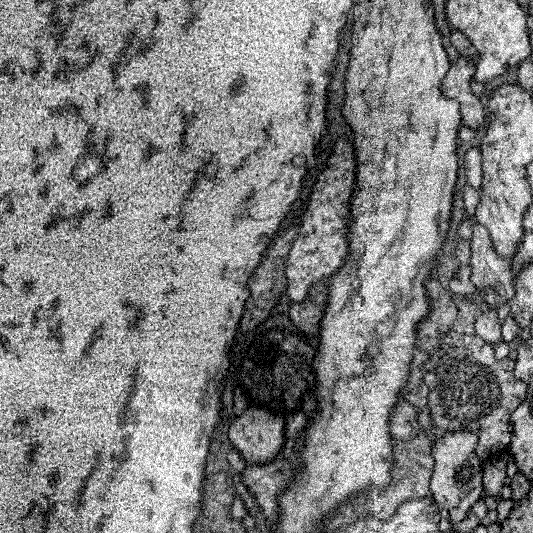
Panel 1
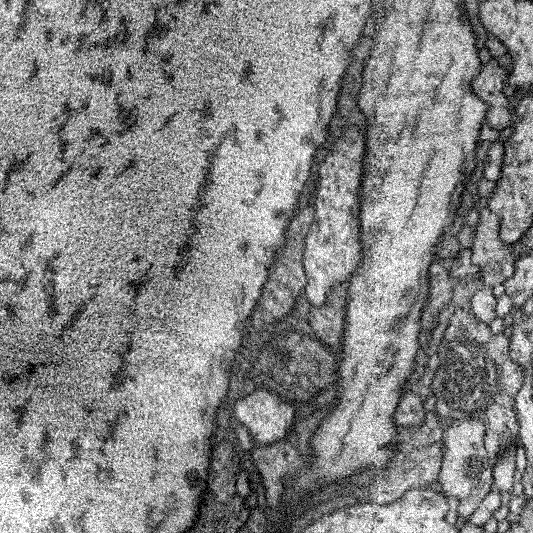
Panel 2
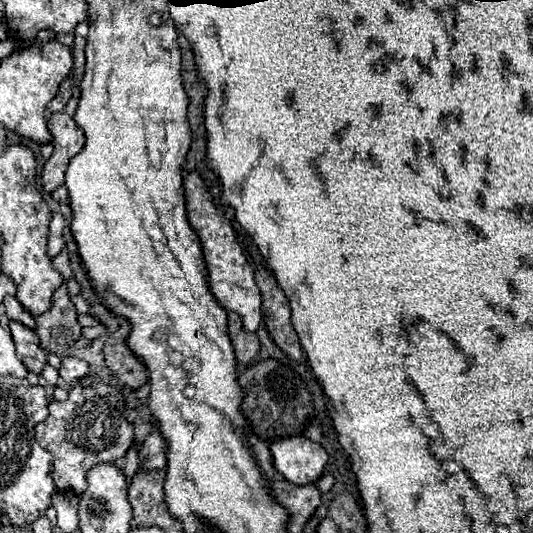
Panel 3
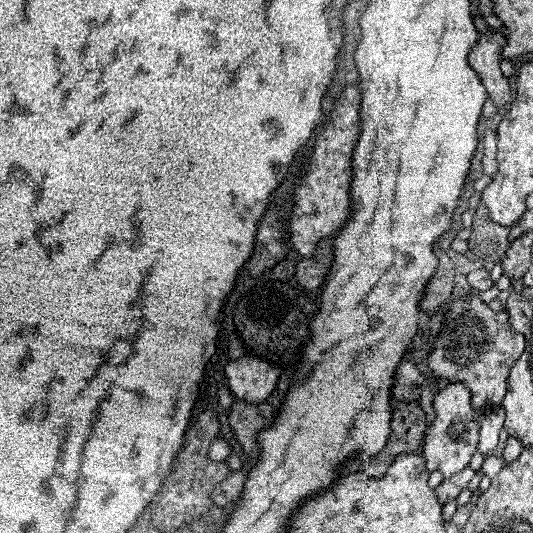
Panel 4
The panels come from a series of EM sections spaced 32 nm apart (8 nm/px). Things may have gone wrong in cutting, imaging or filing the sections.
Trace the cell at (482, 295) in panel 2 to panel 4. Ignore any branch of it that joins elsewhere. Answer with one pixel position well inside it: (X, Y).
(480, 281)

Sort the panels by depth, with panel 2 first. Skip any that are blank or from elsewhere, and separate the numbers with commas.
2, 1, 3, 4

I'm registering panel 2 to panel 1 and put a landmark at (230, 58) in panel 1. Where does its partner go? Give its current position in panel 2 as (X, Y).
(243, 37)

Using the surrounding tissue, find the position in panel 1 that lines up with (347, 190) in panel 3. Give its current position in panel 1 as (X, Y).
(172, 184)

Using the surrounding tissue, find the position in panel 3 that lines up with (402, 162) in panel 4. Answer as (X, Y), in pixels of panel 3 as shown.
(150, 246)

